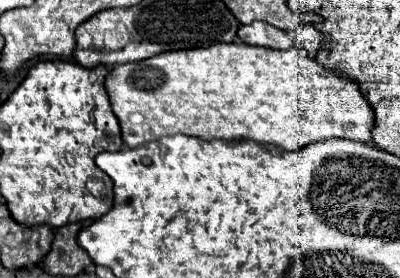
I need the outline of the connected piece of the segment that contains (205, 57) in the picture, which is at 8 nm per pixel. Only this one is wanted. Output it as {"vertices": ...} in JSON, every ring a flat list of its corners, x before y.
{"vertices":[[223,42,211,44,209,48,163,52,141,62,113,68,107,78,107,90,113,112,121,122,123,140,131,148,163,136,173,136,175,132,203,140,253,140,259,144,275,144,283,150,299,150,311,142,329,138,349,138,359,142,373,140,371,130,375,126,375,112,363,96,357,80,321,66,317,60,309,58,303,48,271,50,241,42]]}

